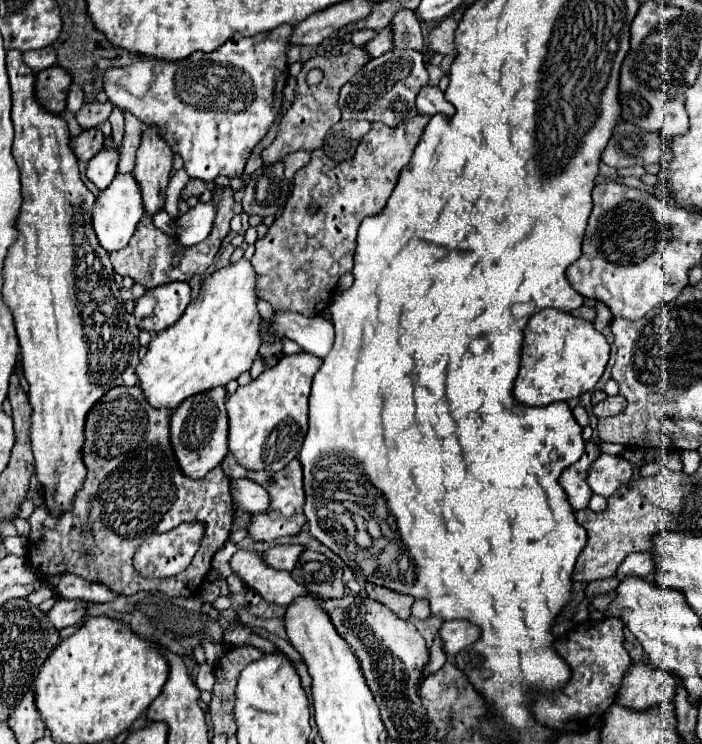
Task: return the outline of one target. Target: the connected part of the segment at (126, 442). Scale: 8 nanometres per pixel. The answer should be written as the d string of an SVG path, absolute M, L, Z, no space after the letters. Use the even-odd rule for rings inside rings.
M138 385L114 387L98 403L94 403L90 413L86 415L82 459L88 473L84 485L74 499L74 507L64 511L62 515L52 517L46 509L46 503L42 503L26 519L30 525L30 563L32 569L42 577L60 577L64 573L74 573L90 583L102 583L118 595L134 595L138 591L160 591L172 597L192 595L198 593L200 583L208 575L214 553L230 537L234 515L230 479L224 475L222 467L214 467L202 479L186 477L174 457L170 443L172 411L166 407L154 409L140 389L142 387ZM76 507L86 509L82 523L86 525L92 539L84 537L84 543L76 547L80 547L80 553L88 559L60 559L60 523L62 535L72 535L72 529L66 531L66 525L70 523L70 527L74 527ZM180 523L202 523L206 527L198 555L192 559L186 571L174 577L142 577L132 565L136 549L150 537L150 533L166 533Z

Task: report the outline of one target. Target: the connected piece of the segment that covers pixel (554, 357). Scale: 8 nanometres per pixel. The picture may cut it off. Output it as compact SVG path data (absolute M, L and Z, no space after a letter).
M542 309L534 313L524 329L524 343L522 343L522 363L518 377L514 381L514 397L524 405L550 405L554 401L568 401L580 397L582 393L594 389L598 379L602 377L606 363L610 357L610 345L606 337L596 331L590 321L572 317L570 313L562 313L558 309Z

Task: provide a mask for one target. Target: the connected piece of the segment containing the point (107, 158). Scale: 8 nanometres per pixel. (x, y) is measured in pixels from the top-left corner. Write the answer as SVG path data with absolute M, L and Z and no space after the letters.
M114 145L104 147L96 157L92 157L92 159L88 161L86 177L88 177L98 189L106 189L106 187L112 183L112 179L116 177L118 161L120 161L118 149L116 149Z

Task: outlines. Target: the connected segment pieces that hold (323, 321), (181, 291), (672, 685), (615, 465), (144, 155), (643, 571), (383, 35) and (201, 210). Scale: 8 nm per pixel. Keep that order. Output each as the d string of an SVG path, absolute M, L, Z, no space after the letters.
M282 313L274 317L274 333L296 341L306 353L326 357L334 345L334 325L324 315L304 317L300 313Z
M172 281L146 291L134 309L140 329L158 333L180 319L190 303L190 285L186 281Z
M644 659L632 663L628 673L624 675L616 703L636 711L650 709L658 703L670 701L676 695L676 683L678 679L672 673L650 667L648 659Z
M600 455L590 471L588 471L588 485L596 495L610 497L622 485L626 485L634 475L634 465L620 455Z
M156 125L146 127L136 151L136 167L132 171L140 183L144 209L148 215L154 215L158 209L164 207L164 191L170 181L172 169L174 153L160 133L162 131Z
M642 551L642 553L632 553L628 555L628 559L624 559L624 563L618 567L618 579L626 577L626 575L640 575L646 577L648 573L652 573L656 569L656 559L652 551Z
M386 27L386 29L382 29L382 31L378 31L376 33L376 37L372 39L372 41L368 41L366 43L366 49L368 49L368 53L370 53L370 57L374 59L374 57L380 57L382 53L386 53L386 51L390 51L392 49L392 35L390 35L390 27Z
M198 203L178 219L178 237L182 245L194 245L208 237L214 223L216 207L212 203Z

